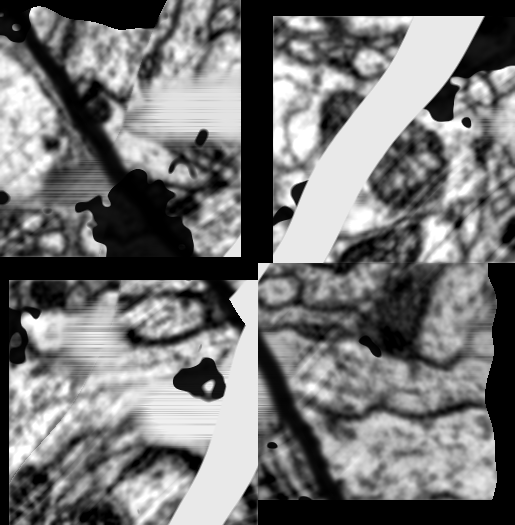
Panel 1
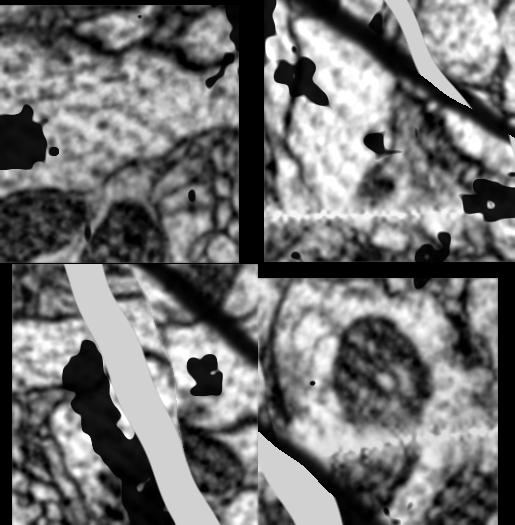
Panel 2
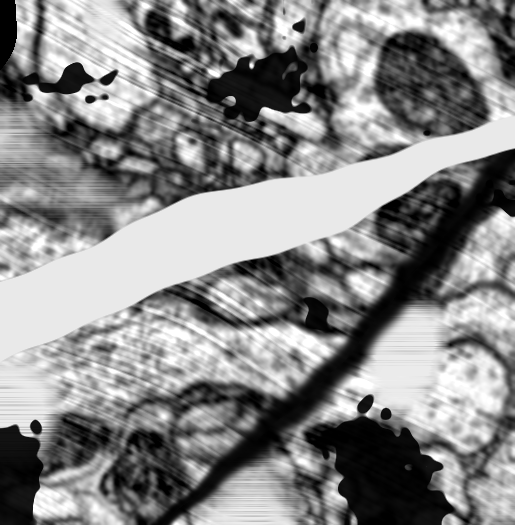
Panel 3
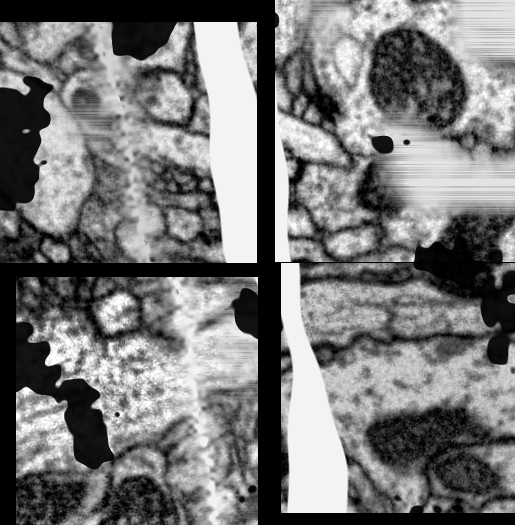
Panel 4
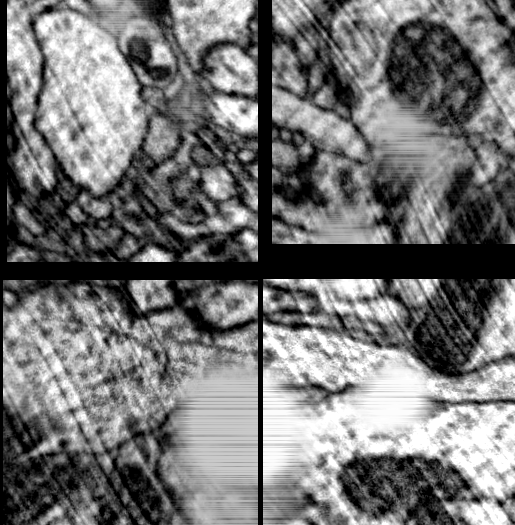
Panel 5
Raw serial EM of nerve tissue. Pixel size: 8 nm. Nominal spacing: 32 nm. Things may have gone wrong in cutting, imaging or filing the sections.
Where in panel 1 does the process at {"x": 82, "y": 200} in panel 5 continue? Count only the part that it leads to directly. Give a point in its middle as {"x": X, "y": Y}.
{"x": 33, "y": 222}

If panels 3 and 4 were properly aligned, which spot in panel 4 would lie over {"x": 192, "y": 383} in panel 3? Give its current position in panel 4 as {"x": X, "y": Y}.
{"x": 174, "y": 420}

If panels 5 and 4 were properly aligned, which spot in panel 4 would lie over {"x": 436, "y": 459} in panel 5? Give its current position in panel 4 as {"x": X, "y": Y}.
{"x": 460, "y": 406}

